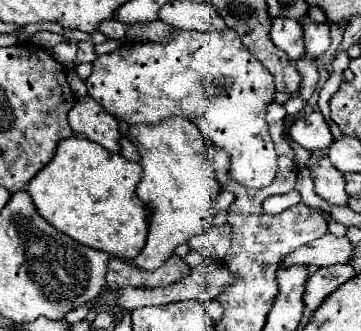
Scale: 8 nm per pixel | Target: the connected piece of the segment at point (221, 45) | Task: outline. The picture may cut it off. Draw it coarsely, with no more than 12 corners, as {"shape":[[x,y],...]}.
{"shape":[[225,30],[101,54],[87,92],[127,124],[189,118],[267,188],[273,76]]}

